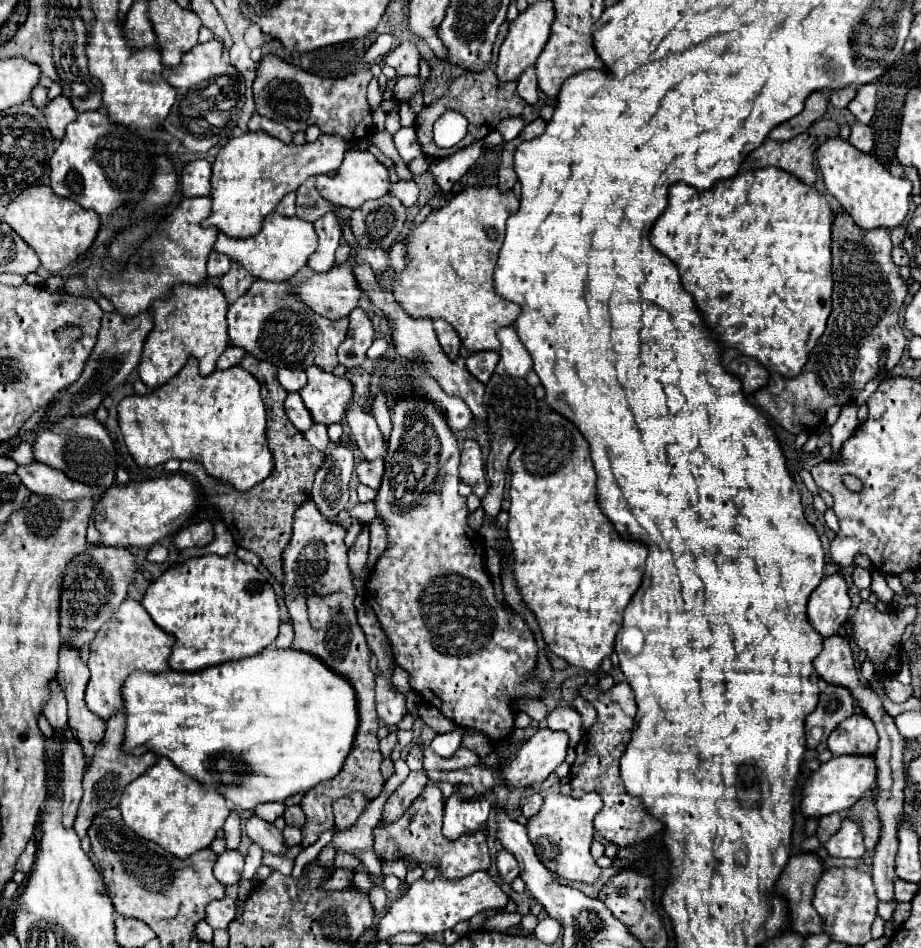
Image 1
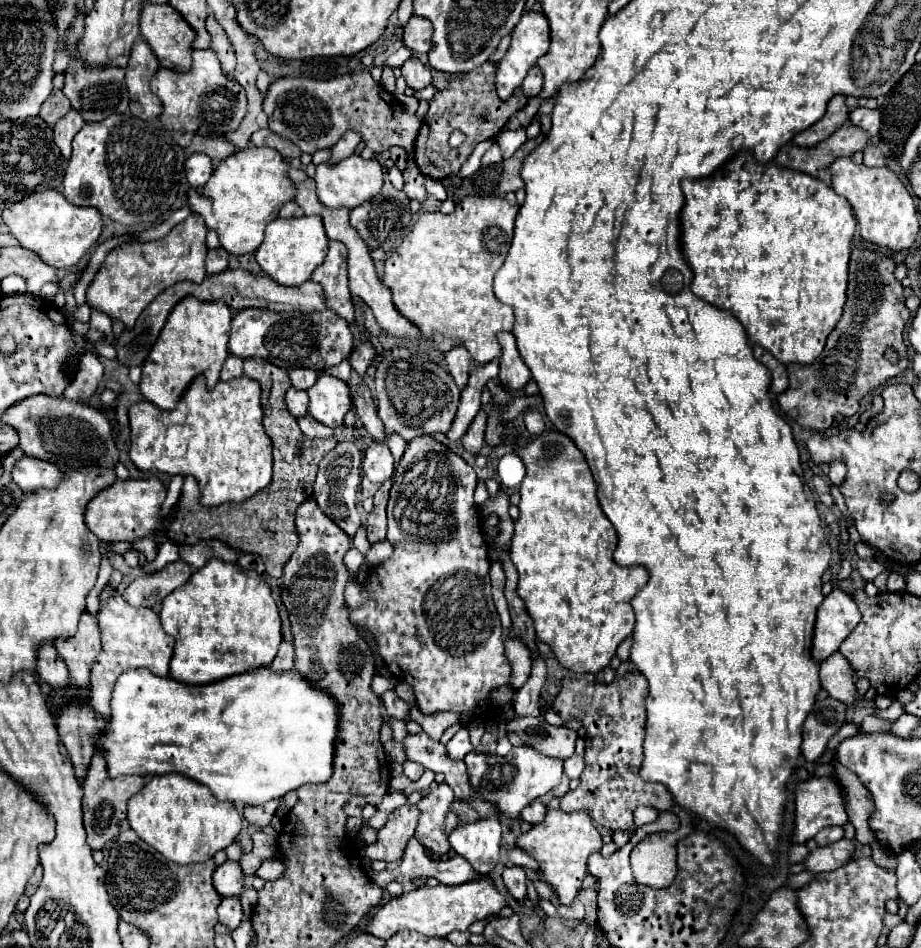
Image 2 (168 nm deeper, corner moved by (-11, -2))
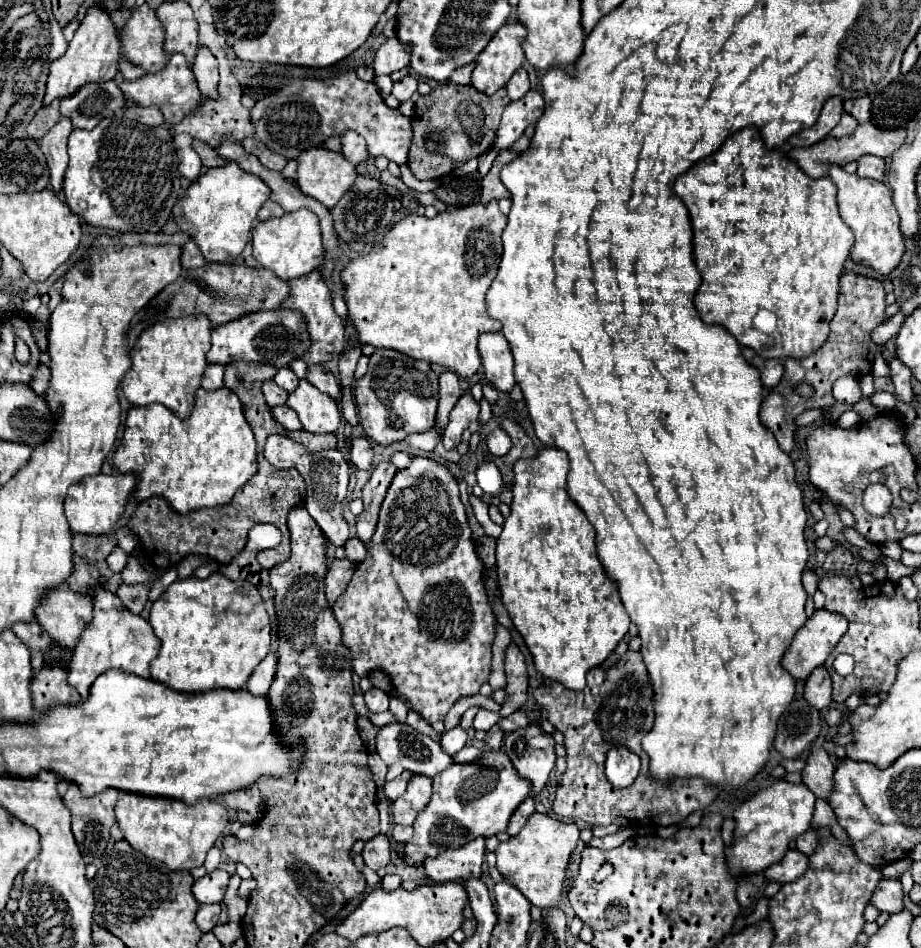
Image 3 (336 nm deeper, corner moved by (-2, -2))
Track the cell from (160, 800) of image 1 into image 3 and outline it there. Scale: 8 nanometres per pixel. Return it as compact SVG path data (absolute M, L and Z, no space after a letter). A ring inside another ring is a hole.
M121 792L117 806L117 824L123 838L151 860L167 864L171 870L191 870L203 864L207 850L223 836L229 826L227 808L215 800L199 800L199 804L185 804L175 798L143 796Z

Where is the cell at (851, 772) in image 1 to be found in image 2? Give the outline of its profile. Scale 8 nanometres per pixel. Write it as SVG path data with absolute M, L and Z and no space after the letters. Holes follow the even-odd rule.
M810 778L800 782L794 790L794 832L790 836L792 844L804 844L814 838L822 828L844 826L848 822L846 806L842 800L842 790L834 778Z

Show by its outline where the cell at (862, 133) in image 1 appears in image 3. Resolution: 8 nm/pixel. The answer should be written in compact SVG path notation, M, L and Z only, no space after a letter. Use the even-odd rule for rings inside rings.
M861 156L857 160L859 168L857 174L861 178L873 178L873 180L885 180L885 160L877 156Z

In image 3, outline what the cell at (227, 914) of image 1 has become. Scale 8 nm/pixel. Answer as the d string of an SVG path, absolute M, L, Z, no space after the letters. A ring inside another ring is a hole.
M201 904L195 916L195 922L203 932L209 932L217 924L219 914L221 914L221 904Z

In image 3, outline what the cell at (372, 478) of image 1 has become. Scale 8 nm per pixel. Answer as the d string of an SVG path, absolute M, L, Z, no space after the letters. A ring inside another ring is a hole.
M355 438L351 442L349 458L355 464L355 468L359 468L359 470L371 470L373 468L375 450L373 450L373 446L371 446L371 442L367 438Z

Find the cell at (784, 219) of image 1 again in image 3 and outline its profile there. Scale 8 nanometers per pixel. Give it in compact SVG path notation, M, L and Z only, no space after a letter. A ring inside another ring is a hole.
M745 128L745 130L729 136L725 140L725 144L713 156L699 160L691 170L681 174L677 178L673 190L683 200L683 204L687 206L691 226L693 226L693 256L695 256L695 266L701 272L701 284L695 292L693 302L695 302L695 308L697 308L701 320L707 324L723 324L737 338L737 342L741 342L747 348L753 348L763 358L805 358L805 356L811 356L823 344L823 340L827 340L827 336L829 336L829 322L833 320L833 314L837 310L839 278L843 274L843 262L849 256L851 246L853 246L853 232L851 232L851 228L847 228L847 224L843 224L839 210L837 210L837 202L835 202L837 188L835 188L835 184L827 176L817 178L817 180L805 176L797 164L791 164L791 160L787 160L785 150L765 150L761 136L759 136L759 130L757 128ZM761 308L767 308L767 310L777 314L777 338L765 336L753 328L753 316Z

